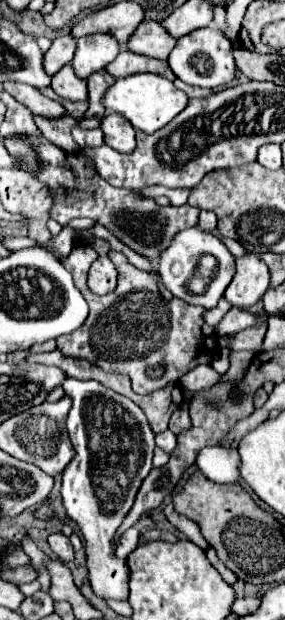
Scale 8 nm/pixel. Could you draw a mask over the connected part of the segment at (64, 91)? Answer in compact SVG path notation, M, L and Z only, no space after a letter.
M67 64L65 68L61 68L51 82L51 88L55 90L57 96L65 98L65 100L73 100L73 102L83 102L87 100L87 82L77 78L73 74L73 68Z

